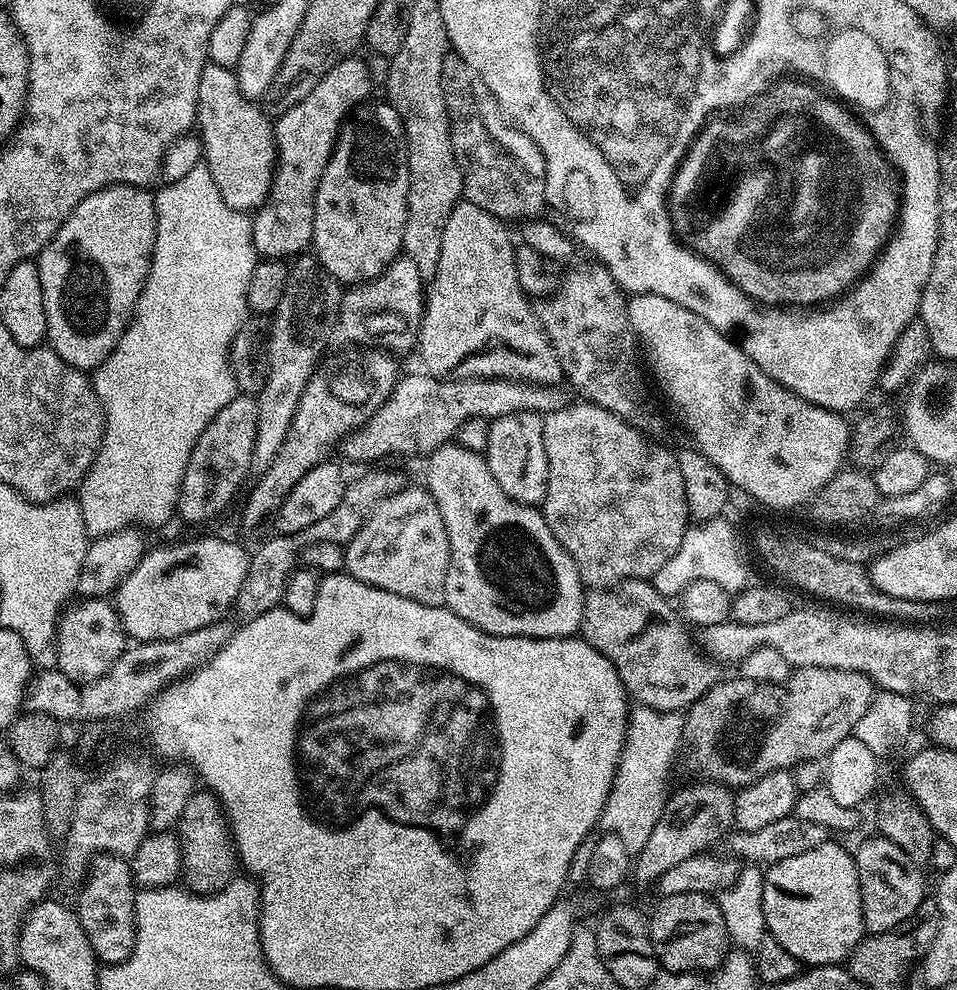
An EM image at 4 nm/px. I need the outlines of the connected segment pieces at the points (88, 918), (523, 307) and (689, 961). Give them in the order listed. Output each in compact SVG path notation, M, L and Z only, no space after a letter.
M93 856L79 888L80 901L74 904L74 911L82 930L86 930L86 938L90 938L97 961L104 966L121 964L134 950L136 941L134 902L138 885L132 877L129 861L122 856Z
M467 202L456 204L450 218L446 218L446 230L442 230L442 258L438 258L438 270L427 285L424 298L424 316L420 320L418 353L420 352L420 360L424 363L423 371L427 375L437 376L440 380L473 380L485 376L496 376L500 380L525 380L527 384L559 385L564 380L560 356L554 350L552 343L548 341L548 336L544 333L544 327L541 326L540 320L536 316L535 307L530 303L529 297L525 296L522 286L518 282L518 270L514 270L516 248L504 228L507 227L496 217Z
M709 893L665 896L650 912L650 934L661 969L669 972L711 974L730 951L726 922L719 903Z

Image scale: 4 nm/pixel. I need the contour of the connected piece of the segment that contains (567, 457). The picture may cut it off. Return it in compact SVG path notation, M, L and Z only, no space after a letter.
M569 403L568 407L562 410L554 410L544 416L542 438L546 446L546 462L548 463L548 485L542 501L544 517L554 534L554 538L558 538L558 542L567 550L570 558L574 558L574 562L578 566L580 581L584 583L585 589L614 588L624 580L648 580L658 570L662 569L662 566L670 561L670 558L674 558L675 552L682 544L683 536L690 527L686 486L682 478L682 470L678 470L677 453L671 452L668 448L663 448L660 444L655 444L652 440L647 440L644 437L647 435L641 429L626 423L618 414L614 414L597 404L579 403Z

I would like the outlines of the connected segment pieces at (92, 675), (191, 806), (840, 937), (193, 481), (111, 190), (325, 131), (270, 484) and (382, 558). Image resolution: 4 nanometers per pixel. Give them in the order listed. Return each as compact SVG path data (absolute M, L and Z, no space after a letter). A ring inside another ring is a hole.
M80 598L69 603L61 611L56 625L55 667L59 668L66 678L75 684L93 684L114 662L118 662L126 647L126 633L124 623L120 621L120 614L116 611L115 603L108 598ZM125 640L125 641L124 641Z
M207 790L192 793L186 810L178 825L178 837L181 846L181 870L183 887L200 896L212 896L220 892L238 875L238 857L236 845L232 839L232 830L228 827L228 817L220 806L220 800Z
M829 842L804 854L782 858L764 872L765 929L804 966L836 966L847 961L864 939L858 870L851 851Z
M237 394L233 400L226 402L226 406L222 406L222 410L218 410L218 414L214 414L210 426L206 426L198 442L194 442L190 462L186 462L186 470L182 474L180 496L176 500L178 516L192 524L214 519L235 496L248 468L253 467L252 455L257 438L257 397Z
M112 184L91 192L39 254L47 343L70 366L95 370L132 321L152 265L156 197L147 187Z
M349 58L338 62L298 102L298 106L290 106L274 124L276 154L278 163L273 174L272 188L263 205L257 208L252 221L252 241L257 253L270 260L284 260L292 256L296 258L312 242L314 230L314 202L316 187L322 178L322 170L332 157L335 146L344 126L344 121L369 99L374 79L367 59Z
M383 348L344 350L337 356L321 359L317 369L306 382L302 398L296 407L288 437L282 442L282 450L274 454L268 467L259 473L256 485L248 492L240 524L248 532L256 532L275 521L286 494L314 470L314 466L329 459L328 448L339 445L354 430L358 430L390 398L402 369L396 365L397 357Z
M405 486L400 492L393 492L385 500L380 501L368 516L368 521L354 534L344 553L344 568L351 579L361 580L375 588L381 588L390 594L398 594L402 598L410 598L431 608L439 608L444 604L449 566L450 542L446 526L442 522L442 514L438 514L434 498L424 486L420 488Z

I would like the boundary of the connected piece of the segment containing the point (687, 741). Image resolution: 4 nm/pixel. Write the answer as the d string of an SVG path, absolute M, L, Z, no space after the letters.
M822 666L797 668L783 684L763 684L739 674L733 676L733 680L721 679L719 684L714 685L706 694L702 694L702 698L698 698L692 703L692 707L687 709L684 716L684 738L682 741L683 747L688 747L688 760L692 763L693 770L697 772L697 777L715 780L716 783L725 784L727 788L733 790L739 790L748 784L758 782L771 772L791 770L807 760L823 761L830 754L830 750L834 750L834 746L838 746L838 742L842 742L847 736L852 735L858 718L862 718L862 714L866 714L866 706L870 706L874 695L872 679L866 674L858 674L854 670L830 670Z

